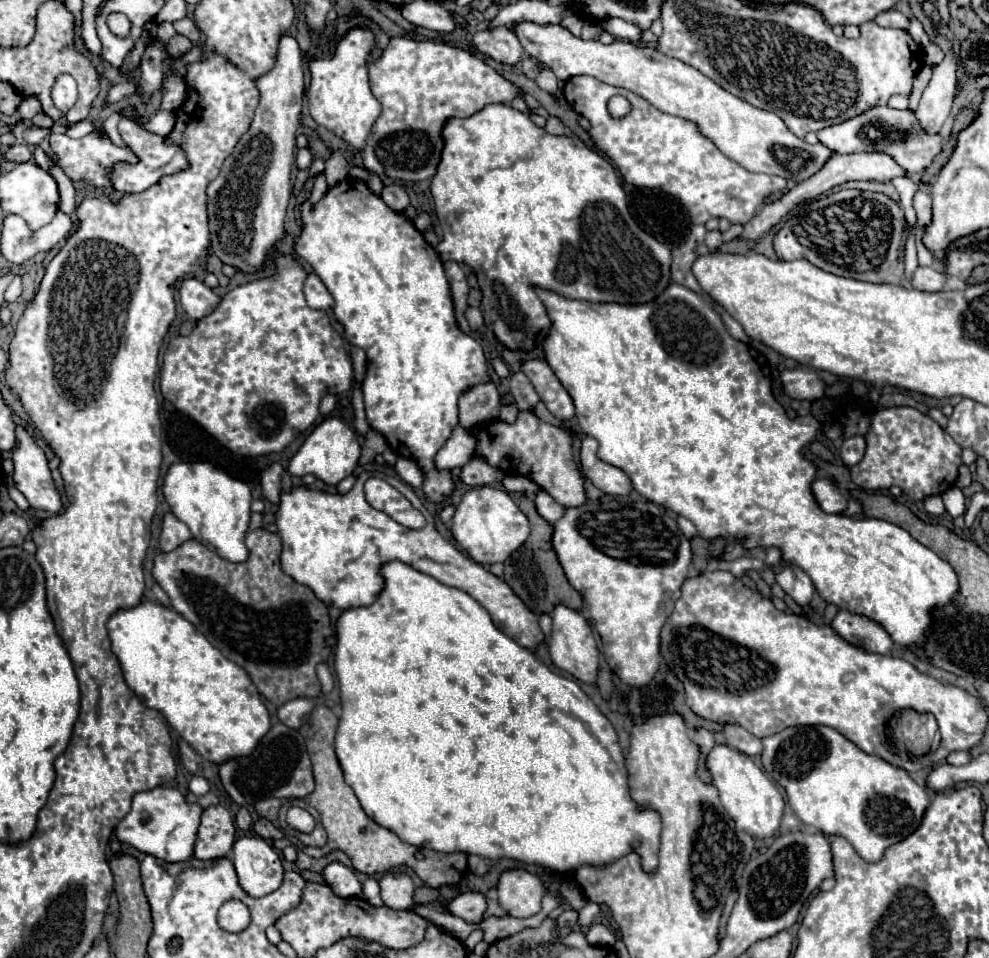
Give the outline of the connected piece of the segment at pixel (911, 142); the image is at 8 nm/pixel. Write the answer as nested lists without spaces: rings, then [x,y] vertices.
[[[875,106],[867,112],[845,120],[843,124],[835,124],[817,132],[823,146],[831,148],[837,154],[859,154],[859,152],[883,152],[891,156],[899,166],[903,166],[909,174],[923,172],[933,158],[941,152],[943,134],[929,134],[921,128],[913,110],[895,110],[889,106]]]

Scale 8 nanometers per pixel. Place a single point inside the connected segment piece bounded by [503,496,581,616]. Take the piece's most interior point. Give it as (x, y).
(533, 572)

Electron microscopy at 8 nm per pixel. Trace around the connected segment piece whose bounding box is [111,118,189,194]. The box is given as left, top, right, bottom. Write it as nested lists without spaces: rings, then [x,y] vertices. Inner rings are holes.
[[[121,118],[119,134],[125,140],[125,144],[139,156],[139,162],[135,166],[131,166],[131,164],[115,166],[115,170],[111,172],[111,182],[117,192],[123,192],[123,194],[145,192],[147,188],[157,184],[163,176],[183,172],[183,168],[187,168],[187,164],[189,164],[187,154],[183,152],[183,148],[179,148],[179,144],[167,144],[165,136],[157,136],[157,134],[147,132],[133,118]]]

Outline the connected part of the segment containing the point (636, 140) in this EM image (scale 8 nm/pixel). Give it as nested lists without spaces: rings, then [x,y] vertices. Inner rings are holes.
[[[573,76],[565,82],[563,96],[575,112],[591,122],[591,138],[617,164],[627,184],[637,188],[659,188],[679,198],[691,214],[693,224],[705,224],[709,218],[727,218],[729,222],[745,224],[755,216],[769,194],[787,186],[781,176],[745,170],[735,160],[723,156],[693,122],[665,114],[625,88],[609,86],[591,76]],[[613,94],[623,94],[631,102],[631,114],[621,120],[611,118],[607,112],[607,100]]]

